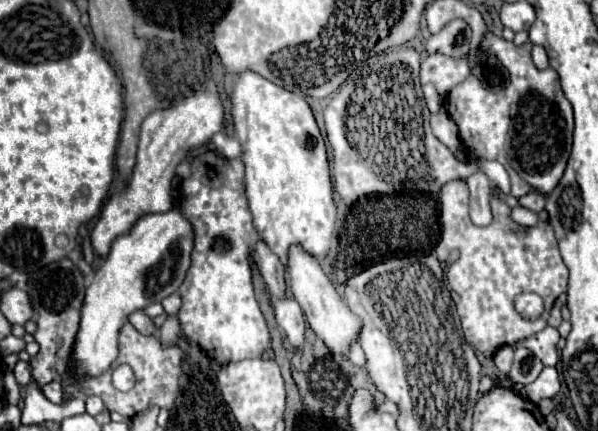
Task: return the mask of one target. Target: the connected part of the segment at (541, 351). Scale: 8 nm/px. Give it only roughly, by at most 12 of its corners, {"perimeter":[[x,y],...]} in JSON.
{"perimeter":[[547,326],[539,334],[517,342],[527,346],[545,366],[559,360],[557,328]]}

